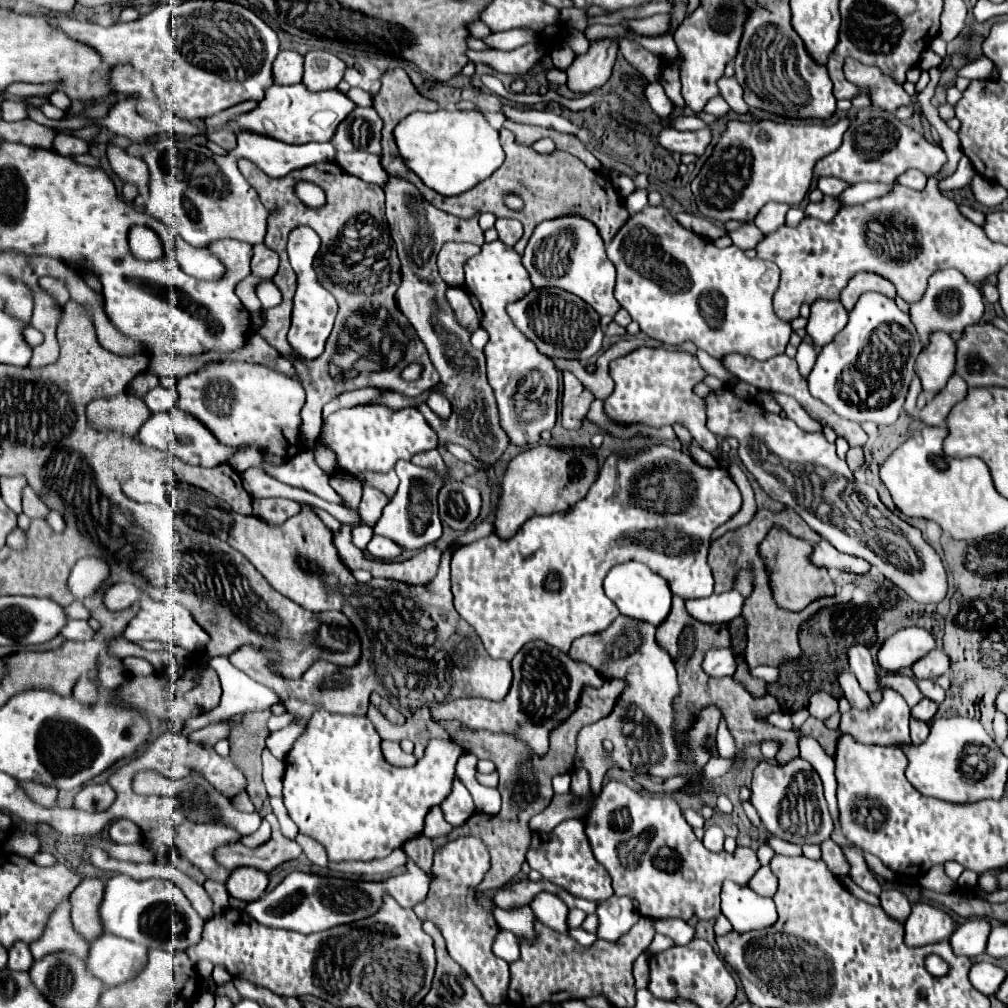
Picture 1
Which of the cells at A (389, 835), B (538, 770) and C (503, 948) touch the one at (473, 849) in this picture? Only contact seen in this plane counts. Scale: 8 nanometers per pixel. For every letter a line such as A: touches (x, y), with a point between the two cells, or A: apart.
A: apart
B: touches (489, 862)
C: touches (494, 953)

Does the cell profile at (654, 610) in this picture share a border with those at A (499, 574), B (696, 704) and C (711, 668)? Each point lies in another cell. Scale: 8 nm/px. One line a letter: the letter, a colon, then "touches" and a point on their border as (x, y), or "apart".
A: touches (638, 562)
B: touches (667, 614)
C: apart

